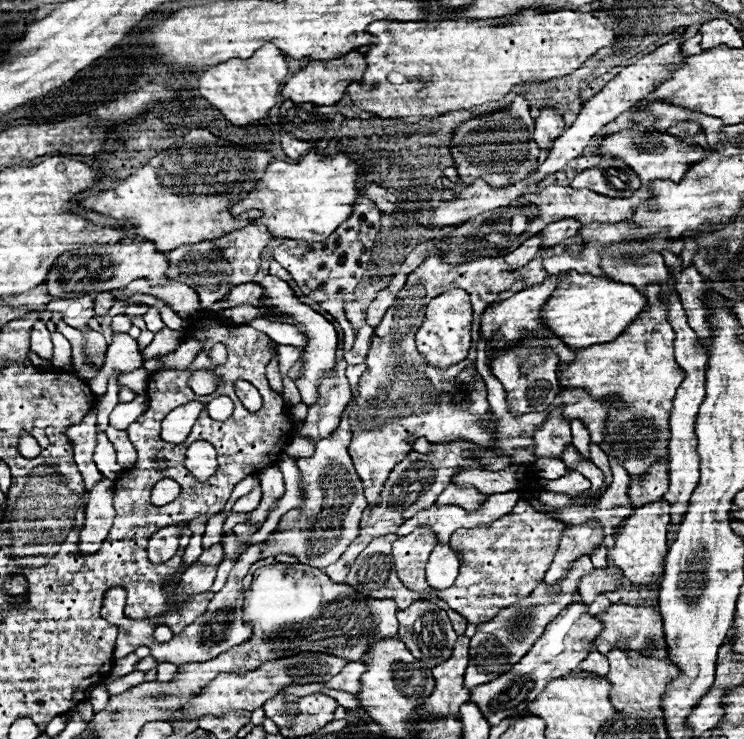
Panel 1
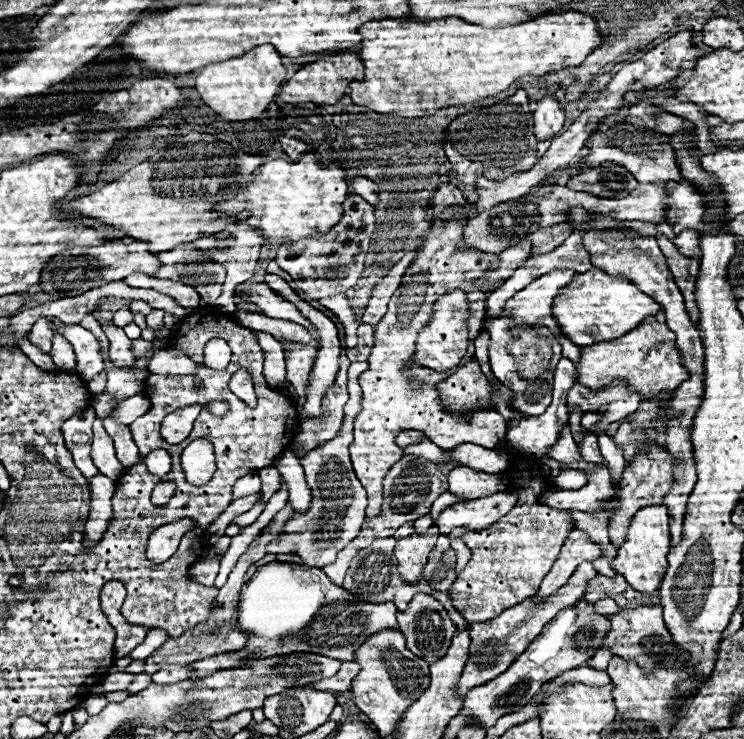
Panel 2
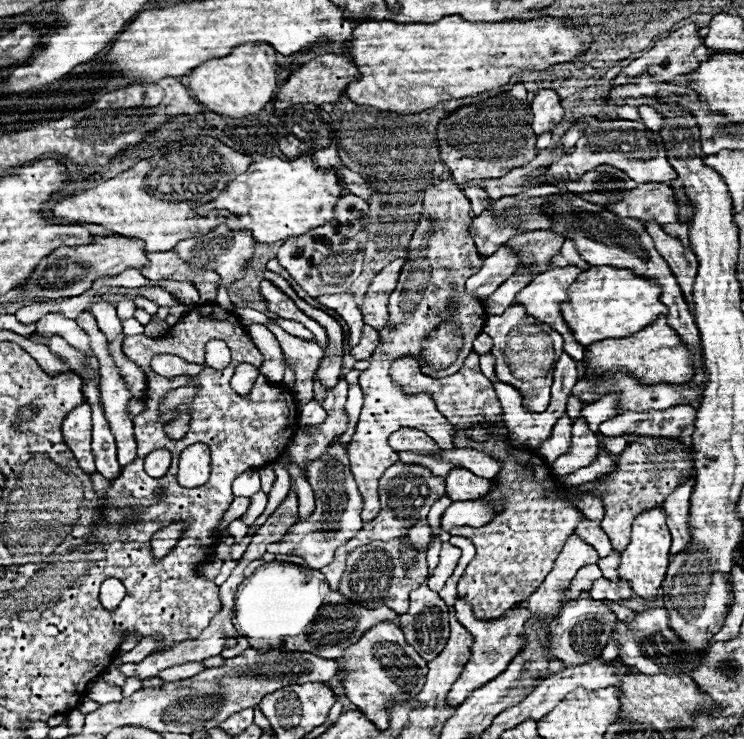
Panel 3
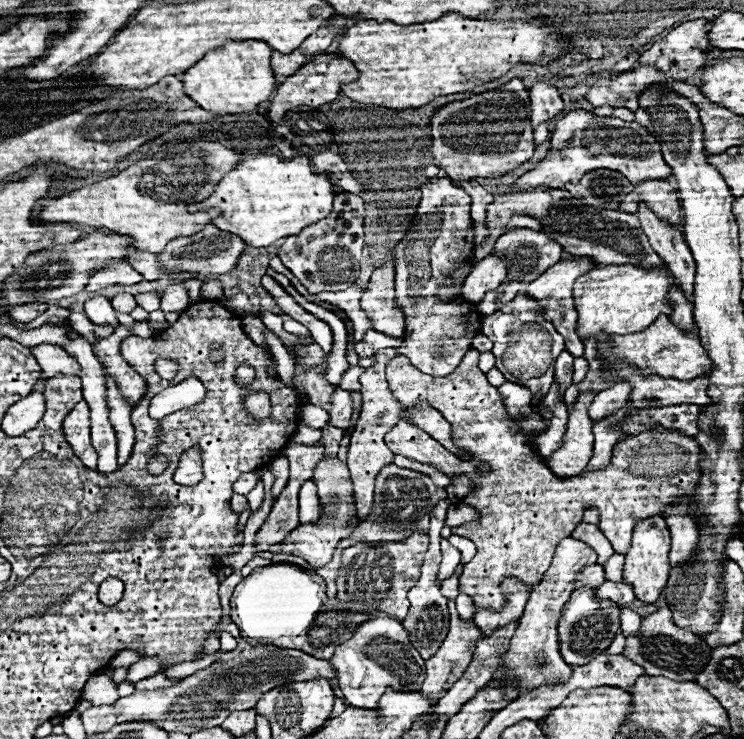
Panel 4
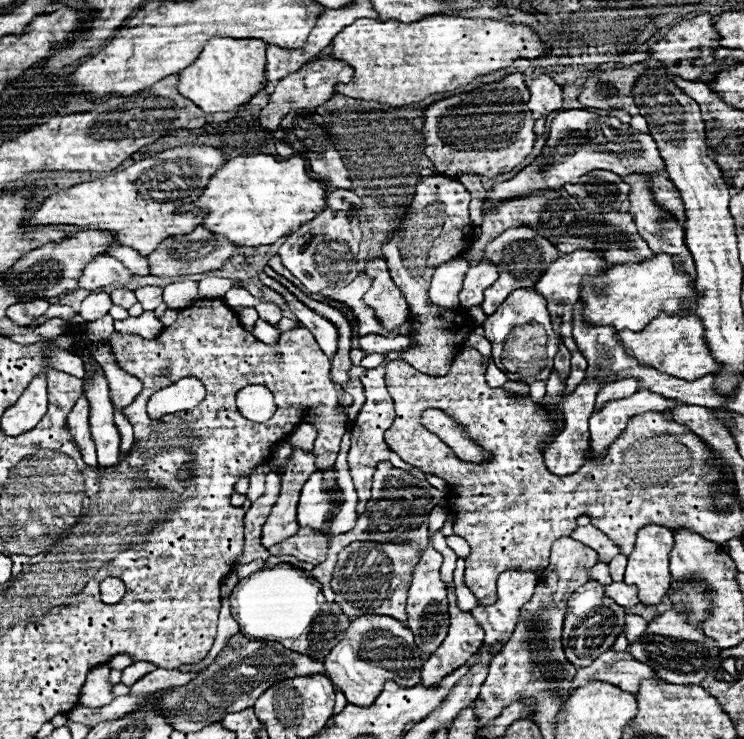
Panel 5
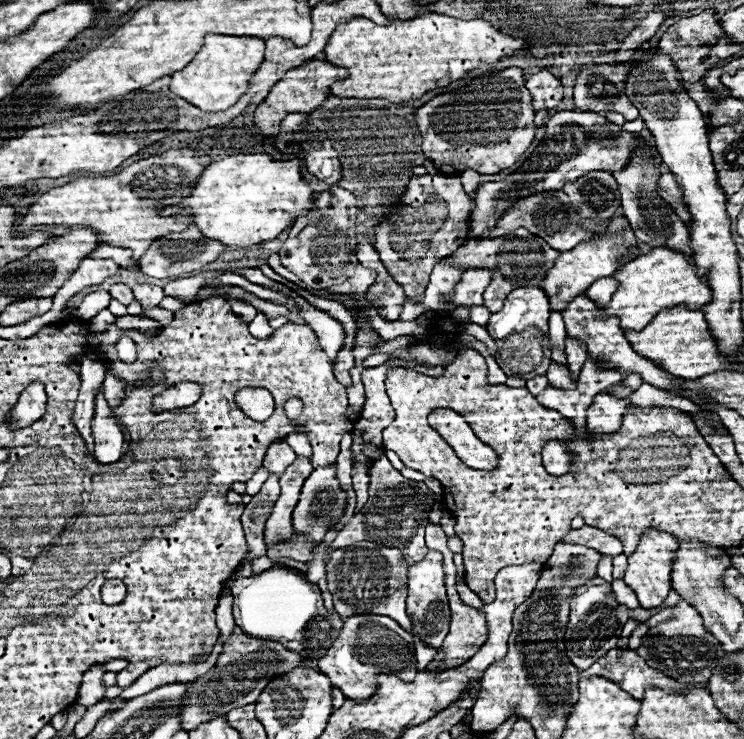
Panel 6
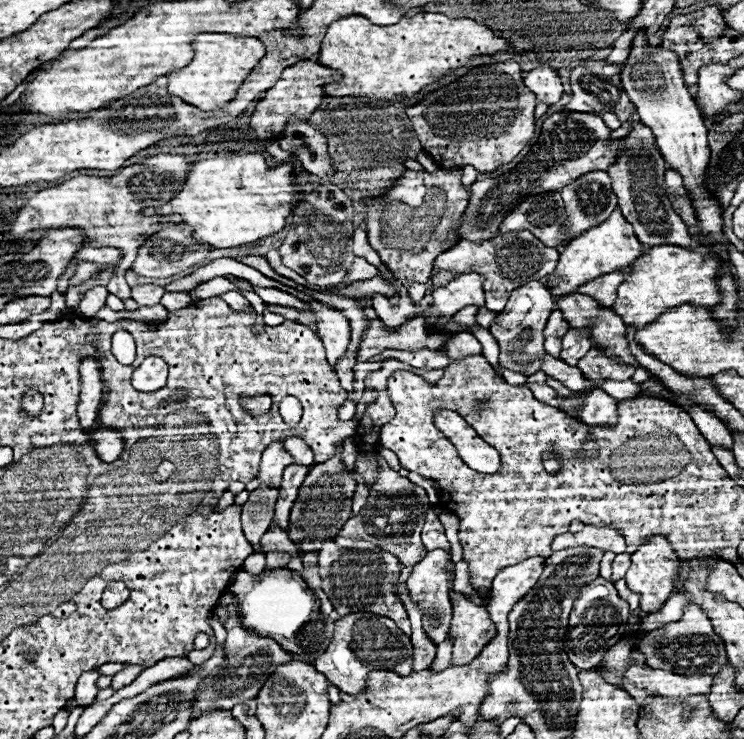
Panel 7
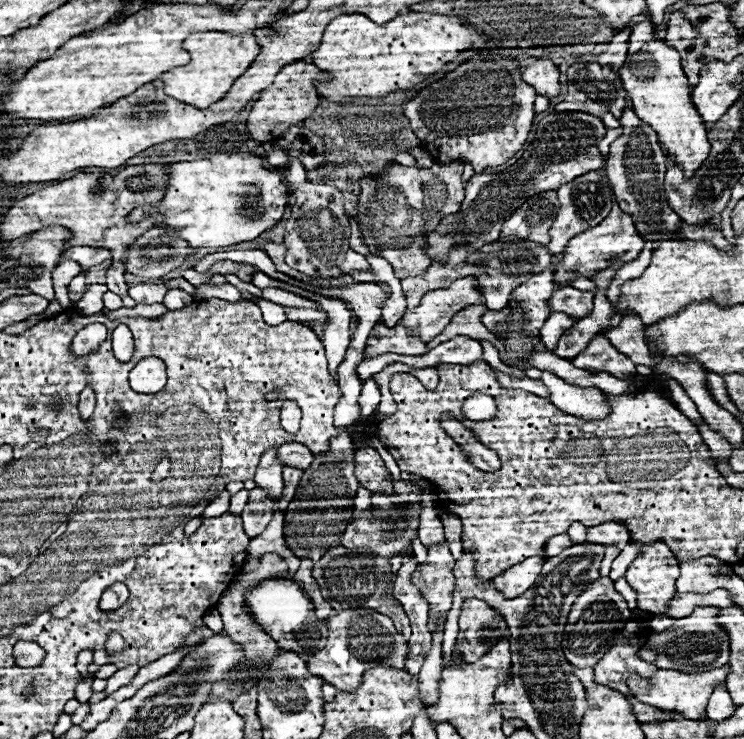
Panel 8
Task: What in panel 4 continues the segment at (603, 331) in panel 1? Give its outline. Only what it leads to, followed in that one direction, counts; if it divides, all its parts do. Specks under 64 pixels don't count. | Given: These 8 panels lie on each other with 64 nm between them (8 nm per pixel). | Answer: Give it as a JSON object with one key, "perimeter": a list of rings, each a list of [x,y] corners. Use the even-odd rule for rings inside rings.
{"perimeter":[[[632,264],[594,268],[592,272],[580,276],[574,284],[574,304],[578,310],[578,326],[576,326],[578,336],[580,338],[594,336],[600,330],[608,334],[642,332],[660,314],[666,316],[672,314],[672,304],[666,300],[666,294],[672,290],[672,286],[680,288],[666,264],[660,268],[640,268]]]}

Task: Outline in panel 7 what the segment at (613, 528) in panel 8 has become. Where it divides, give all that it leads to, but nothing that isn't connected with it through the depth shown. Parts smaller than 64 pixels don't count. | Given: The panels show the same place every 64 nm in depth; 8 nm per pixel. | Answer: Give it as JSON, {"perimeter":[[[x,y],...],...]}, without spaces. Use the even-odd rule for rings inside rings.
{"perimeter":[[[598,526],[598,528],[584,528],[578,534],[566,532],[560,534],[552,540],[552,550],[564,550],[564,548],[572,548],[572,546],[594,546],[594,548],[602,548],[604,552],[612,550],[612,552],[624,552],[626,550],[626,542],[624,536],[614,530],[612,526]]]}

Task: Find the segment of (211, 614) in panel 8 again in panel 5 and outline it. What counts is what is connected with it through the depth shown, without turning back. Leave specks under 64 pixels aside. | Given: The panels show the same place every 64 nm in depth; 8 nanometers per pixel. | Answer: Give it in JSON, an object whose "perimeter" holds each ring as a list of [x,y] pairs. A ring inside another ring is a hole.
{"perimeter":[[[156,668],[156,672],[150,672],[146,678],[138,680],[132,688],[130,694],[148,694],[156,692],[158,688],[176,688],[188,684],[188,680],[194,680],[200,672],[176,672],[168,668]]]}

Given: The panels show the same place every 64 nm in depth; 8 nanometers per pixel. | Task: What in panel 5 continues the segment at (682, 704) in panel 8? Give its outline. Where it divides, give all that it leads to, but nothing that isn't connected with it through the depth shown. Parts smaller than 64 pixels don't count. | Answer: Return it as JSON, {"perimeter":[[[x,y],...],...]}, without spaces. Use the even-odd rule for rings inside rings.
{"perimeter":[[[608,650],[604,652],[604,656],[598,656],[590,666],[580,668],[576,672],[574,688],[592,680],[602,680],[602,682],[620,686],[624,692],[638,694],[640,682],[648,678],[658,680],[658,674],[646,664],[638,662],[630,652]]]}

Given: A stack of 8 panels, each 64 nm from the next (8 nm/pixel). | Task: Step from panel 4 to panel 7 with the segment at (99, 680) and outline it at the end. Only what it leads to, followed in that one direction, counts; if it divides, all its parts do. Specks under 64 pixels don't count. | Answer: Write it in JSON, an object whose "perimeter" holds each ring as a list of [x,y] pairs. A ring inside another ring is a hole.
{"perimeter":[[[96,670],[84,672],[84,674],[80,676],[80,680],[78,680],[78,684],[76,684],[76,696],[74,696],[74,700],[76,700],[78,706],[90,706],[90,704],[94,702],[96,694],[98,694],[96,680],[98,680]]]}

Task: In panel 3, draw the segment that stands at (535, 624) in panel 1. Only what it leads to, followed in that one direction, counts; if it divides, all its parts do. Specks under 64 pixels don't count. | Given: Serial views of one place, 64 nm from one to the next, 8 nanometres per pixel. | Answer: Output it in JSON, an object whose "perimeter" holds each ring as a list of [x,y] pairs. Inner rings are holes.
{"perimeter":[[[588,564],[588,566],[580,568],[580,572],[572,578],[572,584],[570,584],[570,588],[568,588],[568,596],[566,596],[564,600],[566,600],[566,602],[568,602],[568,600],[576,600],[576,596],[578,596],[580,592],[584,592],[584,590],[590,590],[592,584],[594,584],[598,578],[602,578],[602,572],[600,572],[598,564]],[[458,598],[456,604],[456,618],[474,634],[474,646],[472,646],[472,658],[470,662],[464,666],[462,676],[454,682],[452,690],[446,696],[446,704],[450,708],[460,706],[476,688],[480,688],[482,684],[486,684],[488,680],[496,678],[500,672],[504,672],[504,668],[512,662],[512,658],[518,654],[520,650],[520,632],[524,628],[524,620],[528,618],[528,610],[520,608],[518,612],[506,612],[502,614],[502,618],[494,620],[494,622],[486,622],[486,620],[478,620],[474,614],[470,614],[470,604],[464,598]]]}

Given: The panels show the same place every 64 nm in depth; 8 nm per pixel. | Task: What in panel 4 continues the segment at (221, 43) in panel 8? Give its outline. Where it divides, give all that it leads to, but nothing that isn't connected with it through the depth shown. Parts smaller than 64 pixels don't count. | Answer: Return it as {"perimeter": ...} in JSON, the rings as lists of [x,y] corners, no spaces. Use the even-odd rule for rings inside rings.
{"perimeter":[[[240,40],[226,42],[220,48],[214,48],[204,54],[200,62],[190,66],[182,74],[184,92],[200,108],[214,114],[242,114],[256,110],[260,102],[268,100],[274,92],[274,74],[270,68],[272,48],[262,40]]]}

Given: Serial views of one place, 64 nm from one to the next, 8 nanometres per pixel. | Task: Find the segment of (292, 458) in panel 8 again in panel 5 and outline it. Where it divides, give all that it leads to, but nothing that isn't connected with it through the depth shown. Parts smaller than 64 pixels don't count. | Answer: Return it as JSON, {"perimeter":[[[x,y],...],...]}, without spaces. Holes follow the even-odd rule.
{"perimeter":[[[298,424],[296,430],[288,436],[288,442],[292,444],[292,448],[312,452],[314,438],[316,438],[316,430],[310,424]]]}

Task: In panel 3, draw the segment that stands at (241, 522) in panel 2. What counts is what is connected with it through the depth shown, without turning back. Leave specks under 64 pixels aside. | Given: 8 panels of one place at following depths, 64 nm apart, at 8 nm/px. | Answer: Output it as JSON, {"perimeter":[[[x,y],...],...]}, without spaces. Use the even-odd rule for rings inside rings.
{"perimeter":[[[258,490],[256,494],[250,496],[250,508],[248,508],[248,512],[242,516],[248,526],[254,524],[254,520],[264,512],[264,508],[266,508],[266,498],[268,498],[268,496],[266,496],[262,490]]]}

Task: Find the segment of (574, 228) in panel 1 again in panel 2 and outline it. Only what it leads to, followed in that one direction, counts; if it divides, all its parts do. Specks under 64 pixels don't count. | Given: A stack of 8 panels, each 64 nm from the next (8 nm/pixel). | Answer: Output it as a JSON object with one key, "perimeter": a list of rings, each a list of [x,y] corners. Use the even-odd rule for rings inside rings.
{"perimeter":[[[556,224],[552,228],[530,232],[528,236],[522,238],[522,242],[530,242],[532,254],[540,256],[540,254],[554,252],[570,236],[570,232],[572,232],[572,228],[568,228],[568,224]]]}

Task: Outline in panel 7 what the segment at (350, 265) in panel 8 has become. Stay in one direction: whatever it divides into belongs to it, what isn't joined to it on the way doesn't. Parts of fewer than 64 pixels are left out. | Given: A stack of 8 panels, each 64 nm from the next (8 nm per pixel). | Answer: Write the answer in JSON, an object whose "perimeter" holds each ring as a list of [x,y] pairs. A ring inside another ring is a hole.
{"perimeter":[[[354,256],[352,266],[350,266],[350,270],[348,270],[348,276],[354,278],[354,280],[368,280],[368,278],[378,276],[378,268],[372,266],[372,264],[368,264],[364,258]]]}

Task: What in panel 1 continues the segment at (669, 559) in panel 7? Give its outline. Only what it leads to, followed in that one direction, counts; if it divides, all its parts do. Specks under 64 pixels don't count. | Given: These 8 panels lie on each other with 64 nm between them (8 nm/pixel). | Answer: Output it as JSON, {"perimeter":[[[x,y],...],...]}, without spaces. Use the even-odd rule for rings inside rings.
{"perimeter":[[[658,500],[658,504],[644,504],[644,508],[636,508],[636,512],[628,516],[626,524],[620,530],[620,536],[616,538],[616,546],[608,554],[608,560],[616,564],[616,568],[620,568],[632,584],[644,586],[646,590],[652,590],[662,580],[664,558],[668,552],[668,512],[670,508],[666,500]]]}

